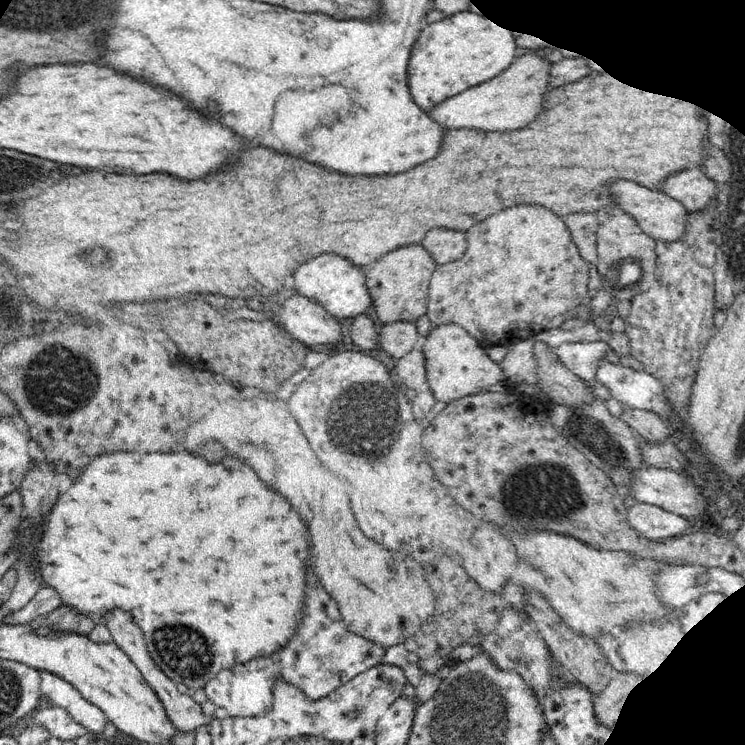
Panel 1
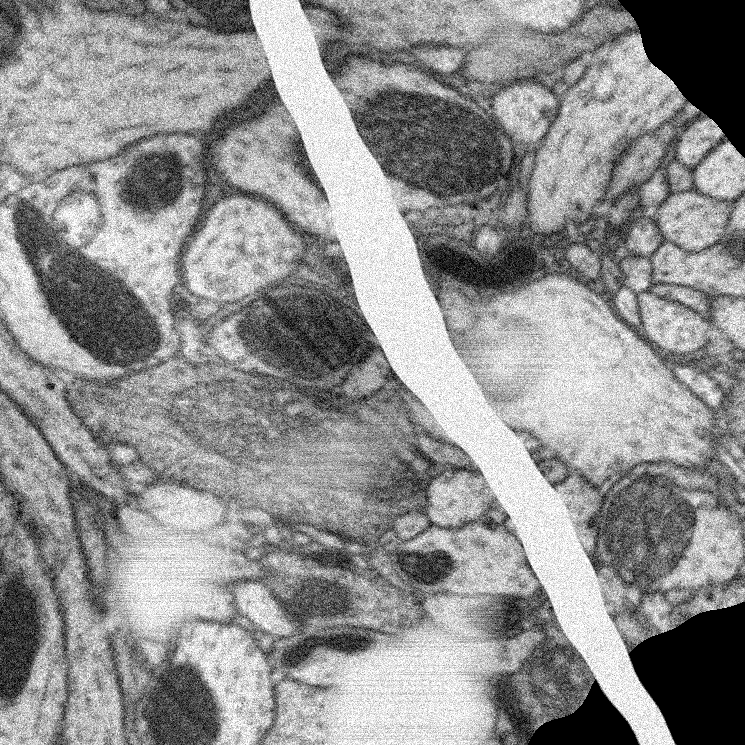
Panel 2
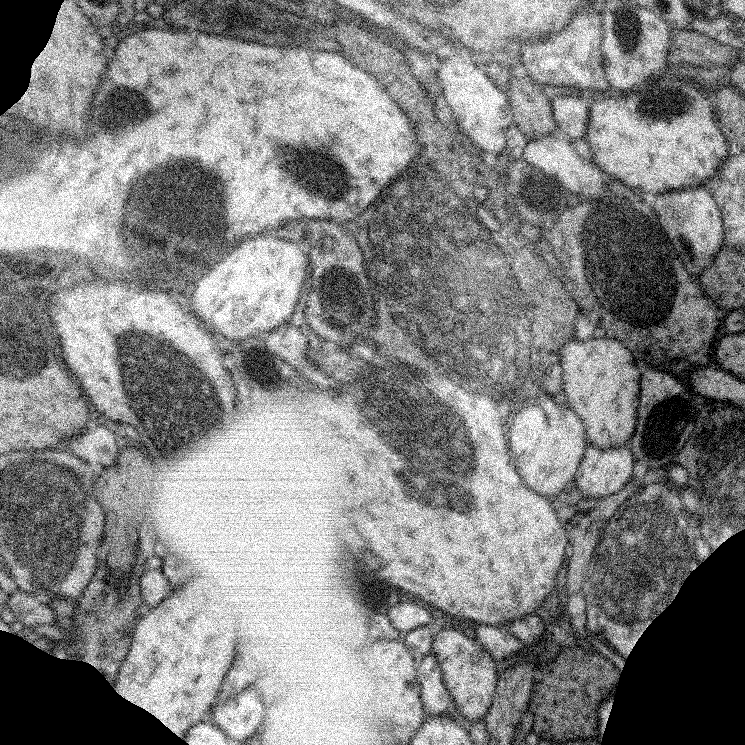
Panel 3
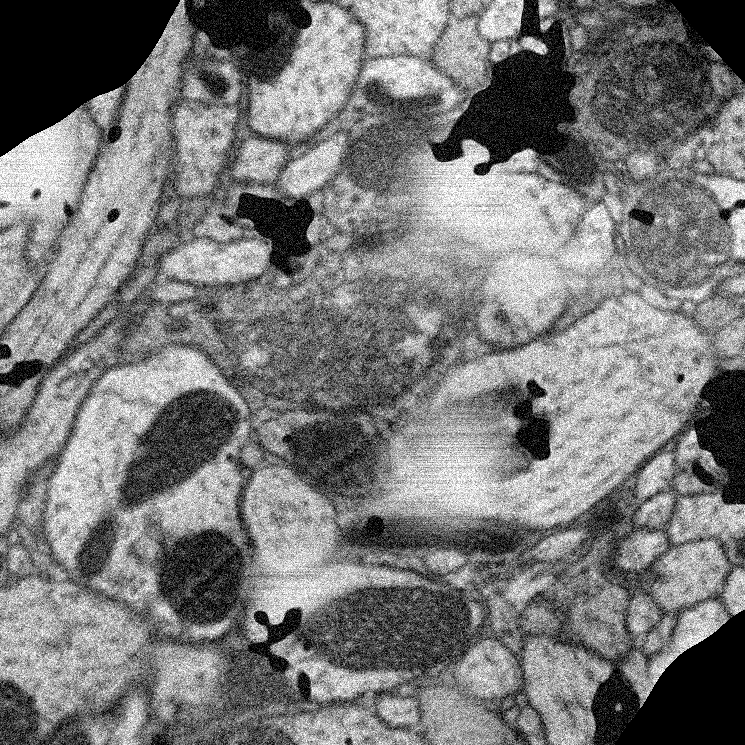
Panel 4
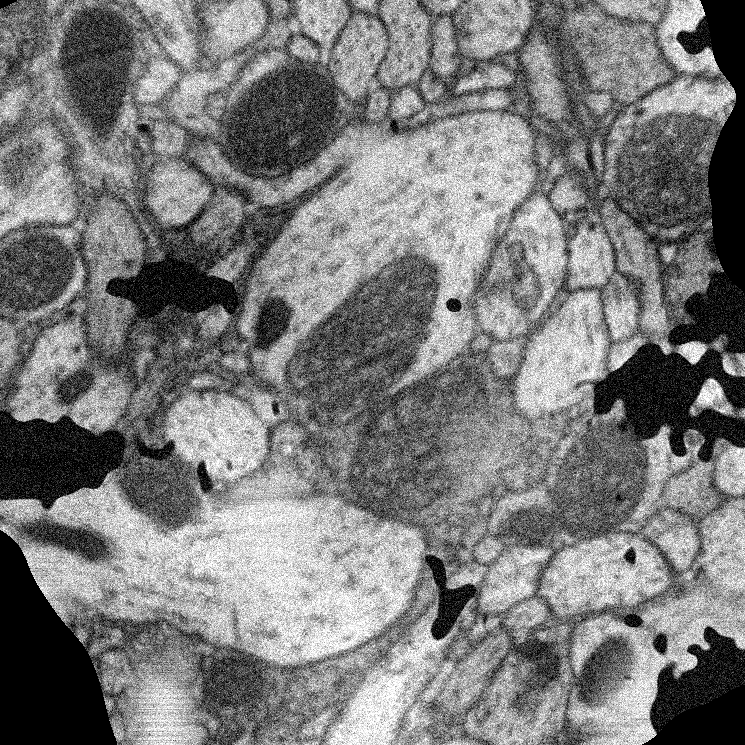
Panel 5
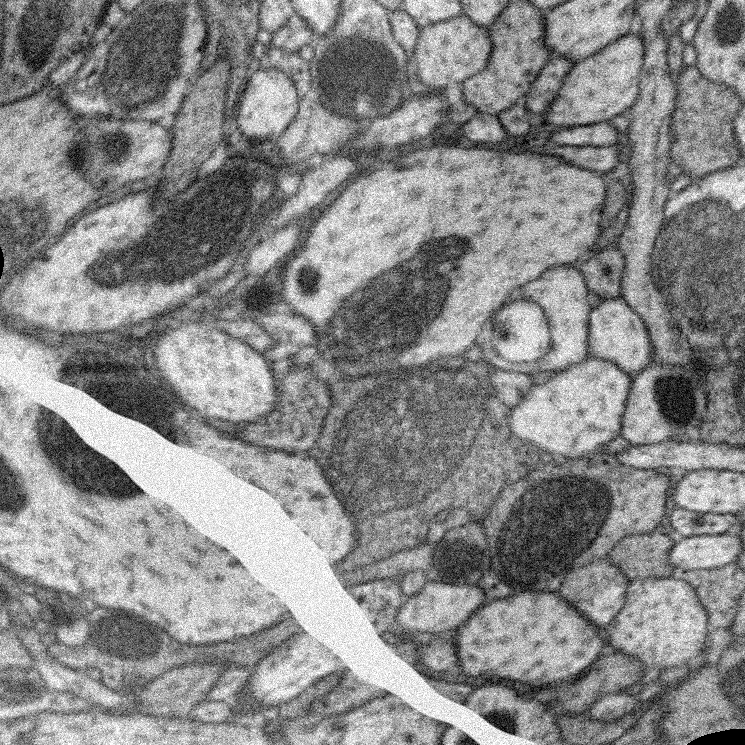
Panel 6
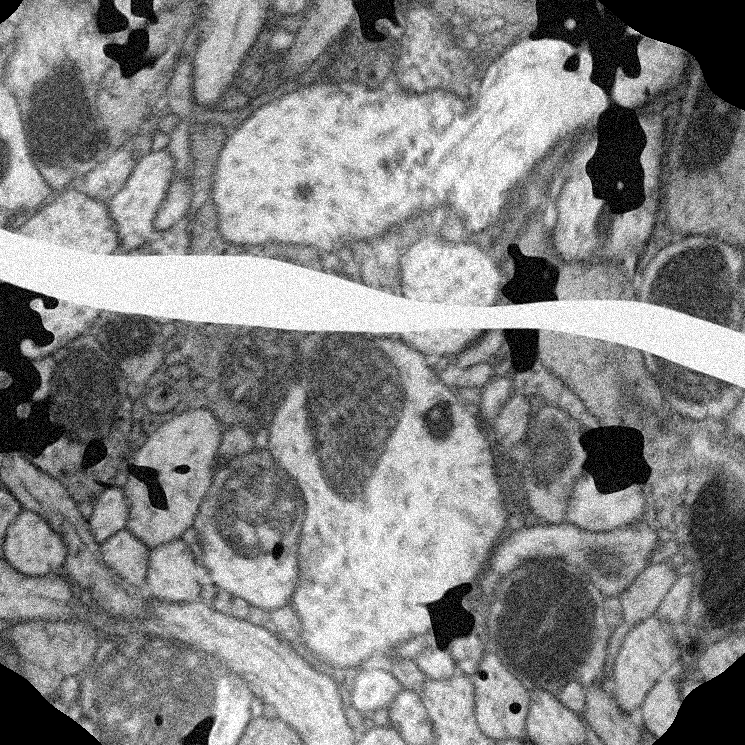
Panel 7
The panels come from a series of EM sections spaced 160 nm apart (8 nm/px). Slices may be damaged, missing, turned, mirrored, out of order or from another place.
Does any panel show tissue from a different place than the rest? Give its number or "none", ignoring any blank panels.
1

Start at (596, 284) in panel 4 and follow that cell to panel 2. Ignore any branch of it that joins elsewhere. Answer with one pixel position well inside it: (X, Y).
(445, 454)

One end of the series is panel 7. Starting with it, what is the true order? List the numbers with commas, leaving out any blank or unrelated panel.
7, 5, 6, 3, 4, 2

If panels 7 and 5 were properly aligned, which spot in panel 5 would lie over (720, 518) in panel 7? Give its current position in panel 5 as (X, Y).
(78, 143)

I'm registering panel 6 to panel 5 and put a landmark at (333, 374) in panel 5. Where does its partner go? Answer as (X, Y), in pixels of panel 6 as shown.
(339, 359)

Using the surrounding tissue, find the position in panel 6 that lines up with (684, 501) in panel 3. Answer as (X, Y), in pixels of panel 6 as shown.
(736, 327)

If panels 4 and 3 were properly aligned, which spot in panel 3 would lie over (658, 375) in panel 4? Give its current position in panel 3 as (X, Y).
(510, 595)

